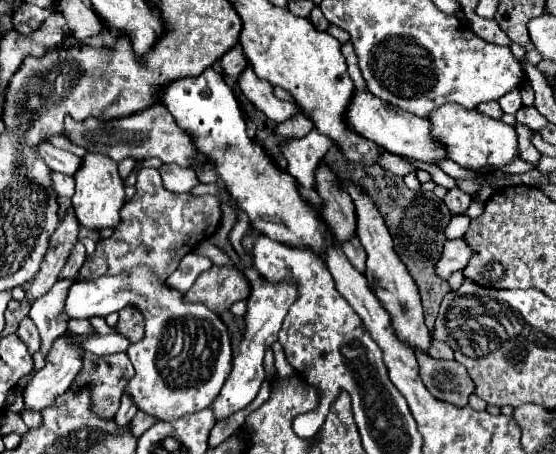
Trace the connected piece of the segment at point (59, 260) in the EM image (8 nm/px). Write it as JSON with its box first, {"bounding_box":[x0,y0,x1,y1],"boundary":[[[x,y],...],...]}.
{"bounding_box":[24,208,80,300],"boundary":[[[70,208],[64,214],[64,220],[60,222],[60,226],[56,228],[56,232],[50,240],[46,260],[42,262],[42,272],[38,272],[38,276],[30,284],[24,284],[26,298],[36,300],[36,298],[44,296],[56,284],[60,270],[68,262],[68,256],[70,256],[74,244],[78,242],[78,228],[80,228],[80,222],[74,214],[74,208]]]}

